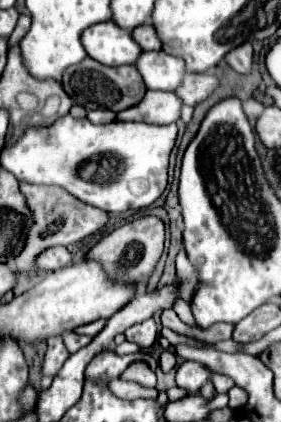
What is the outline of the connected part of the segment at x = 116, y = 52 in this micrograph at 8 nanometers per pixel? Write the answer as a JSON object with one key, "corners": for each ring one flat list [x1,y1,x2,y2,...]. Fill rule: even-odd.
{"corners":[[113,20,89,26,89,30,83,32,81,42,87,54,93,60,103,62,105,66,135,64,137,58,143,54,141,46,137,46,131,32,117,26]]}

